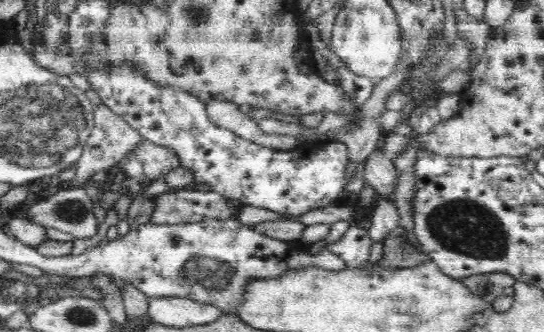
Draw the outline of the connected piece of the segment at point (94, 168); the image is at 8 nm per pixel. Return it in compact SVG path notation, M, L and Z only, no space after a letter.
M99 104L94 107L94 127L88 139L85 141L82 154L76 164L76 174L71 180L64 183L54 181L57 184L57 189L75 188L81 186L88 178L98 171L109 170L112 165L127 157L133 149L139 146L144 137L139 135L129 124L121 117L115 115L106 105Z

